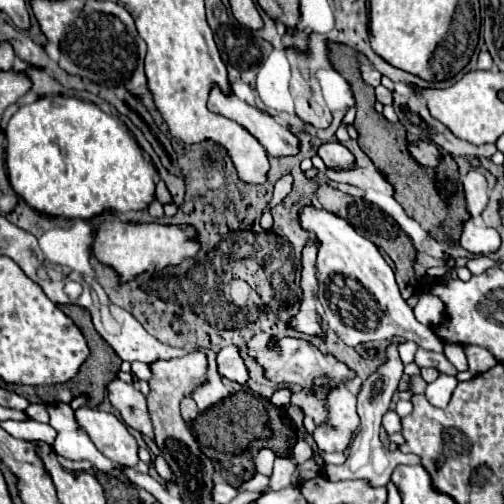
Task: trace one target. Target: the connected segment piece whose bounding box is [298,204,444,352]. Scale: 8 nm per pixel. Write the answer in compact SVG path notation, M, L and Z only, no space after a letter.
M312 204L300 208L298 224L318 240L316 298L322 306L324 320L344 344L358 346L362 342L388 340L398 334L416 342L420 348L442 352L444 344L432 336L428 326L414 318L412 308L400 296L392 268L370 240L360 236L344 218Z

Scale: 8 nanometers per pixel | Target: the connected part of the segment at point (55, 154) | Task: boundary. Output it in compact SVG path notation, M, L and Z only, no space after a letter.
M44 96L44 98L38 98L36 102L32 104L24 104L20 106L8 120L6 128L4 128L4 134L6 134L6 170L8 170L8 178L10 178L10 184L14 188L14 192L24 198L34 210L38 212L46 212L46 214L52 214L52 216L64 216L64 218L80 218L80 220L90 220L92 216L100 214L100 212L106 212L106 210L112 210L116 214L122 214L126 210L142 210L146 208L152 200L154 200L154 176L156 176L156 168L152 166L150 160L146 160L142 156L142 148L138 146L138 142L120 126L120 122L112 116L108 116L106 112L102 112L98 106L90 104L90 102L82 102L78 98L64 98L64 96Z

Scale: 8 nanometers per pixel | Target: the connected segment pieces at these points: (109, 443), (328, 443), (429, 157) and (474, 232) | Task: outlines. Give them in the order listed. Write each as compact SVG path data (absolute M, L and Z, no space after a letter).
M78 408L76 422L84 432L88 432L94 446L110 460L122 466L136 466L138 462L138 444L134 436L130 436L128 428L108 412L100 412L96 408Z
M346 386L334 388L328 394L328 412L328 422L314 430L314 440L318 448L326 452L346 450L352 432L360 426L354 394Z
M422 140L410 142L408 150L410 150L410 154L414 156L414 160L416 160L418 164L424 164L424 166L434 168L434 166L440 162L440 152L438 152L438 148L436 148L434 144L430 144L430 142L422 142Z
M472 220L462 222L462 236L460 246L470 250L472 254L492 254L500 246L500 236L494 228L478 228Z

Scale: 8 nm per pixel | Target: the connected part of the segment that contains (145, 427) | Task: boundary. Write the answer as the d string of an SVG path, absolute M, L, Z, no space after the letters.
M114 378L108 384L108 400L120 412L126 426L136 428L144 436L152 438L152 422L148 416L146 398L138 388Z

